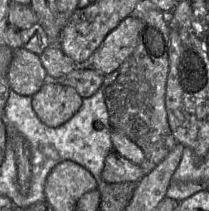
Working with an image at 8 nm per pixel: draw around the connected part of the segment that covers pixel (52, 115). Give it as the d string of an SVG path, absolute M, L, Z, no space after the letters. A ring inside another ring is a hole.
M48 79L32 96L32 107L38 118L49 127L59 127L81 108L83 98L72 87Z

